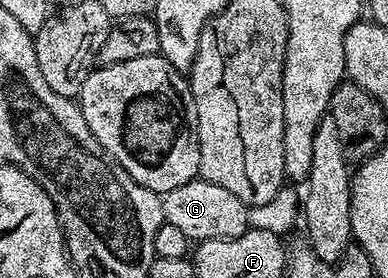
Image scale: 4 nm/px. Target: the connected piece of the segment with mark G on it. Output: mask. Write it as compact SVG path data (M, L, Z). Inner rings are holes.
M197 179L182 187L174 187L174 191L163 194L162 200L165 222L180 228L182 235L186 235L192 243L234 239L250 228L249 206L244 205L242 199L238 199L238 195L218 187L218 183Z

